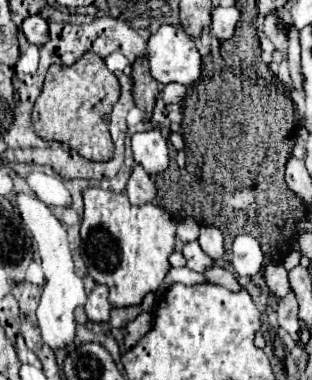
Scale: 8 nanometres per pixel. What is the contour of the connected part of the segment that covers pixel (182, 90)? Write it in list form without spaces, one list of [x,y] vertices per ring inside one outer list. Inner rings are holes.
[[[166,84],[164,88],[162,88],[162,100],[166,102],[166,104],[182,104],[182,100],[184,100],[184,96],[186,96],[186,86],[182,86],[182,84]]]

